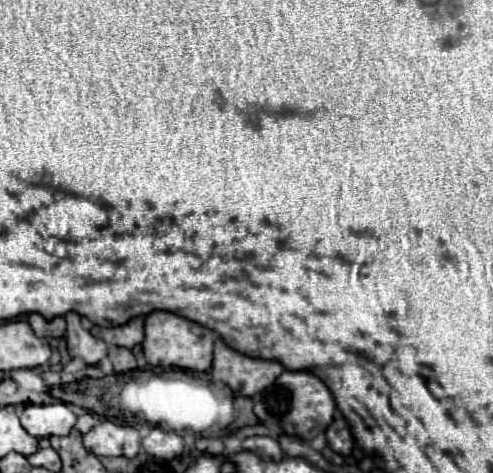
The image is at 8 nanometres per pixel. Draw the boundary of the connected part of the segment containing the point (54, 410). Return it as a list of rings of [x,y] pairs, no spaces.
[[[51,403],[51,405],[25,405],[21,413],[23,429],[41,439],[53,435],[67,435],[77,417],[65,403]]]

